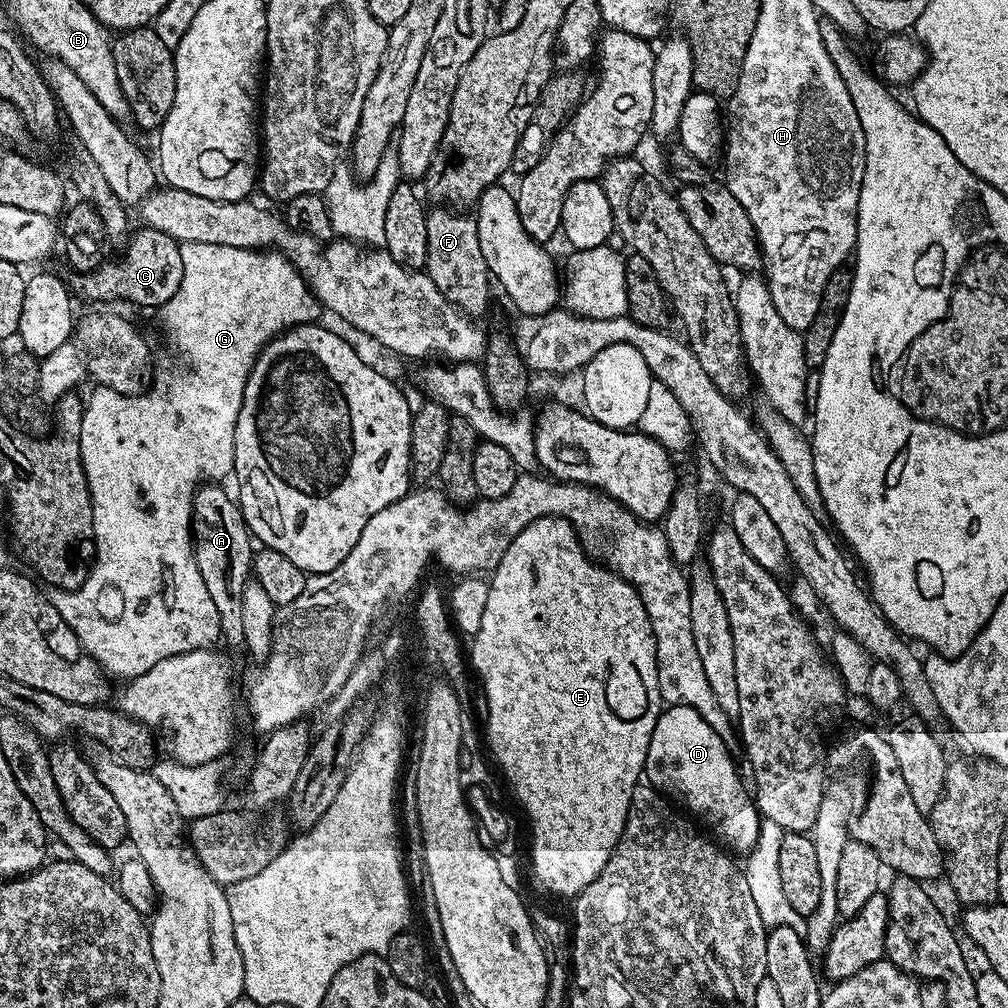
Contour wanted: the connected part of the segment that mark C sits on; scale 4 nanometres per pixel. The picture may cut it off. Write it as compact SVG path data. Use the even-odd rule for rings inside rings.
M141 227L141 232L133 231L128 237L124 261L121 264L105 262L95 272L86 272L79 277L80 292L88 300L129 300L140 308L159 310L164 307L174 294L178 294L178 286L182 286L182 254L180 244L161 232L153 232L151 228Z

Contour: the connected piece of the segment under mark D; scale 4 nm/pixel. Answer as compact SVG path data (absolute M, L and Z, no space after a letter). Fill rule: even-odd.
M685 704L665 707L656 719L654 734L650 734L644 776L657 792L667 794L673 801L681 800L697 821L705 820L716 831L717 841L725 840L720 842L733 853L747 854L754 846L762 817L749 789L736 781L736 768L724 744L725 737L717 734L698 710Z

